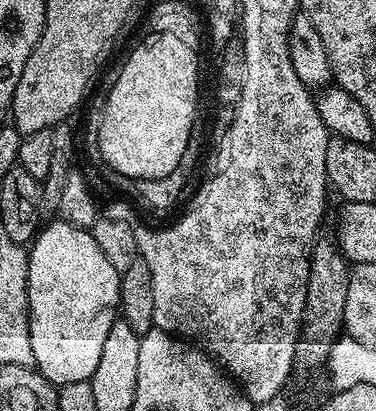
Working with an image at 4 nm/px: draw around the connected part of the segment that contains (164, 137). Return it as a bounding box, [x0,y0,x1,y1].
[100,31,200,181]

